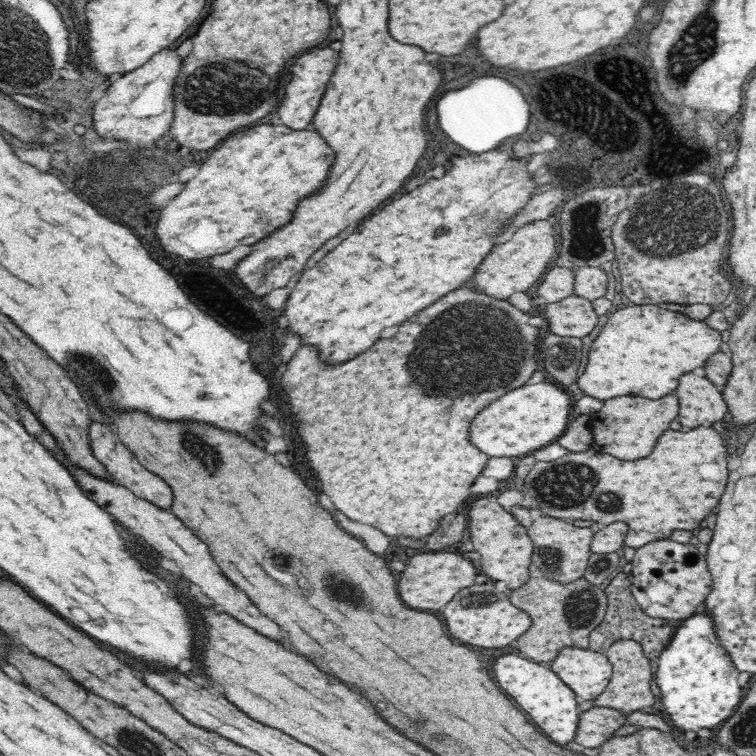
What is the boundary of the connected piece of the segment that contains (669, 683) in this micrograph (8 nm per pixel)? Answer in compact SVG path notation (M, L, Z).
M700 611L684 619L675 629L672 640L658 657L656 684L662 694L666 719L676 733L698 732L702 728L717 730L743 700L738 671L729 654L719 645L709 614Z

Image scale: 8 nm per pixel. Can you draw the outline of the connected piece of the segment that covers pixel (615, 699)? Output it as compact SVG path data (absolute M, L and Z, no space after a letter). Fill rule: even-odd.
M630 639L614 641L610 648L606 649L605 654L612 663L613 674L608 687L594 699L594 707L606 707L631 713L654 705L655 697L650 689L653 677L650 671L650 660L647 659L642 645Z

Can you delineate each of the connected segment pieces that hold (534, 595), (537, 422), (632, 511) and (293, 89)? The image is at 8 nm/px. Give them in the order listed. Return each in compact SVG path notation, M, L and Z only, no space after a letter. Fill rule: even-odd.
M533 564L529 579L509 592L511 603L531 618L528 630L512 643L522 657L532 662L552 662L564 647L590 648L590 636L607 613L607 595L599 586L590 584L583 576L574 582L562 584L548 580Z
M544 380L510 390L502 398L486 406L470 424L470 442L488 456L498 458L524 457L556 442L571 420L573 398L568 398L564 386ZM572 400L572 402L570 402Z
M711 426L676 431L665 430L656 441L652 454L635 461L620 460L594 450L570 452L548 462L537 462L524 477L524 486L520 490L522 500L519 506L528 508L535 515L550 516L573 522L574 520L591 520L601 526L618 520L628 525L625 545L640 548L648 542L669 539L674 530L694 530L710 514L712 508L719 504L725 492L730 471L726 456L726 442L720 433Z
M324 48L324 50L312 50L308 54L304 54L296 58L292 66L290 66L290 82L286 84L286 96L280 102L278 114L284 122L284 126L292 128L292 130L306 130L308 124L312 122L312 116L320 104L320 98L326 90L326 84L338 64L340 54L336 50Z

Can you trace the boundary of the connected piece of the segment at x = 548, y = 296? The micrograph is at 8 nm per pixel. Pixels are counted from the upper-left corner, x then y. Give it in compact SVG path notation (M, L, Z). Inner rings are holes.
M555 267L531 291L535 302L555 303L573 294L574 270Z

